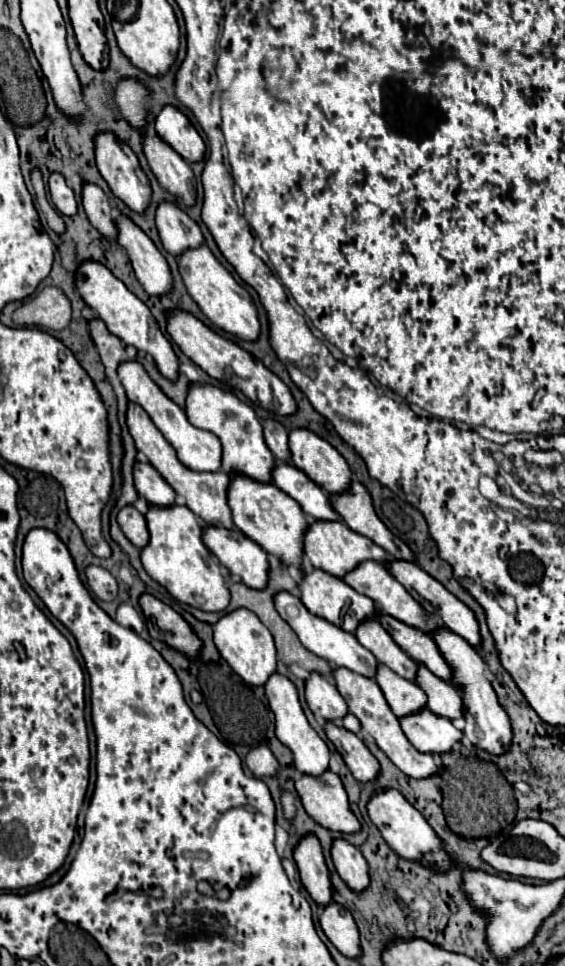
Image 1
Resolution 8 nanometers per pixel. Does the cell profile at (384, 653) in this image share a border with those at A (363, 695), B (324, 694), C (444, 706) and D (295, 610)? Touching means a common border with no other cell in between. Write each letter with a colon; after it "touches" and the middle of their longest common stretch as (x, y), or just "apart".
A: apart
B: apart
C: touches (416, 673)
D: touches (366, 648)

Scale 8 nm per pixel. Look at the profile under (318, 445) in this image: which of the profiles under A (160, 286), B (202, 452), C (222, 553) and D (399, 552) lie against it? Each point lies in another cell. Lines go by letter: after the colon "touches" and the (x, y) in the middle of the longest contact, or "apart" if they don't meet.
A: apart
B: apart
C: apart
D: touches (342, 492)

